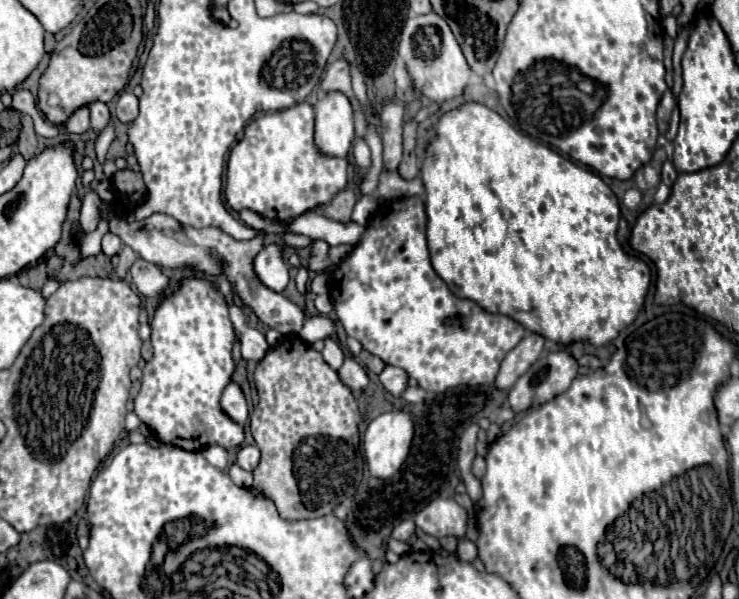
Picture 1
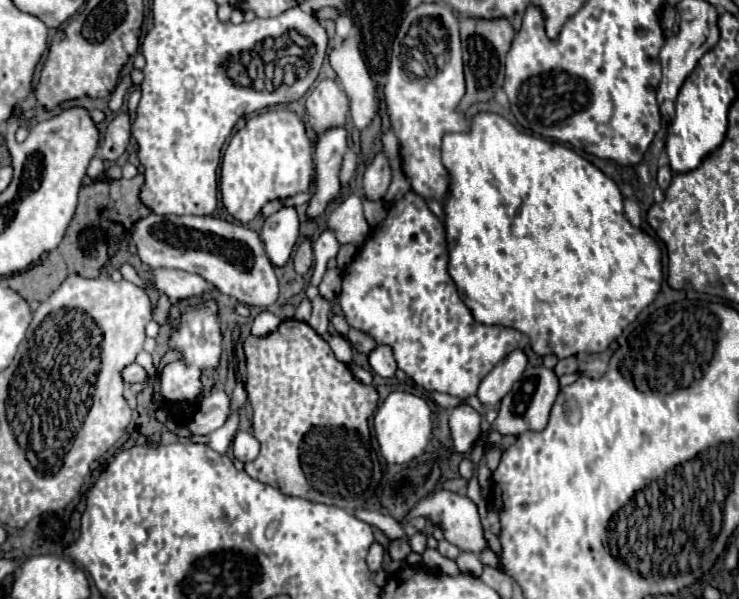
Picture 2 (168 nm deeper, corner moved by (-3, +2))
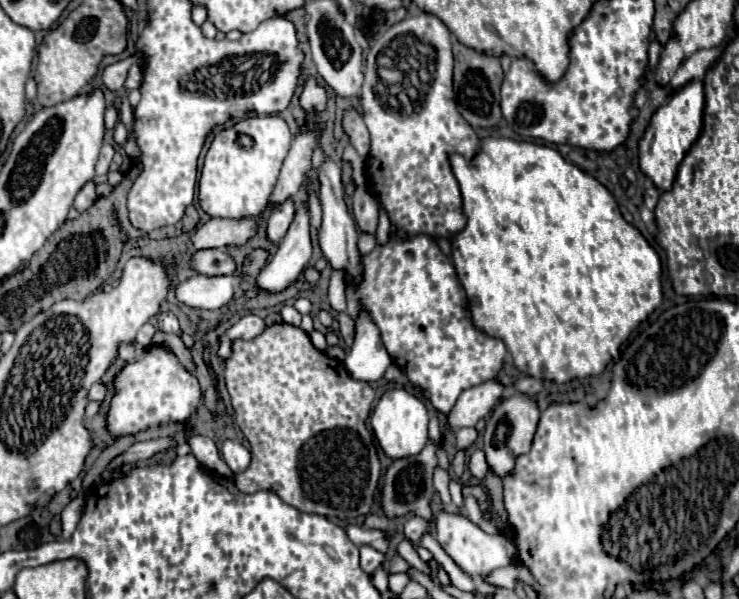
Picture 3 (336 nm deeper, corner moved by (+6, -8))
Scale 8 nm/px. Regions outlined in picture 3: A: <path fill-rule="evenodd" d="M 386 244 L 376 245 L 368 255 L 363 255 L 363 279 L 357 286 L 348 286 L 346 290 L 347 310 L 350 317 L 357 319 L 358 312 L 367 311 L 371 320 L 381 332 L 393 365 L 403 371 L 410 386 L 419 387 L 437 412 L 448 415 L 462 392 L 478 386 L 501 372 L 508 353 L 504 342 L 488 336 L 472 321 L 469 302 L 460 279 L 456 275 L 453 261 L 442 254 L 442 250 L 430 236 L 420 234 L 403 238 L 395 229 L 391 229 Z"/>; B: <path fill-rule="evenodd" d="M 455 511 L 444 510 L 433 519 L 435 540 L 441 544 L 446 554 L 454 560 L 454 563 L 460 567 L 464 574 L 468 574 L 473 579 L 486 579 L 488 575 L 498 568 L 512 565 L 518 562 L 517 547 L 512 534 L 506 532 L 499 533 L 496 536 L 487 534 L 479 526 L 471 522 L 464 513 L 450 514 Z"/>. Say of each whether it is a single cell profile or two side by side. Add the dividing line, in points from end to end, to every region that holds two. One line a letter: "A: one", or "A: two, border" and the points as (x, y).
A: one
B: one

